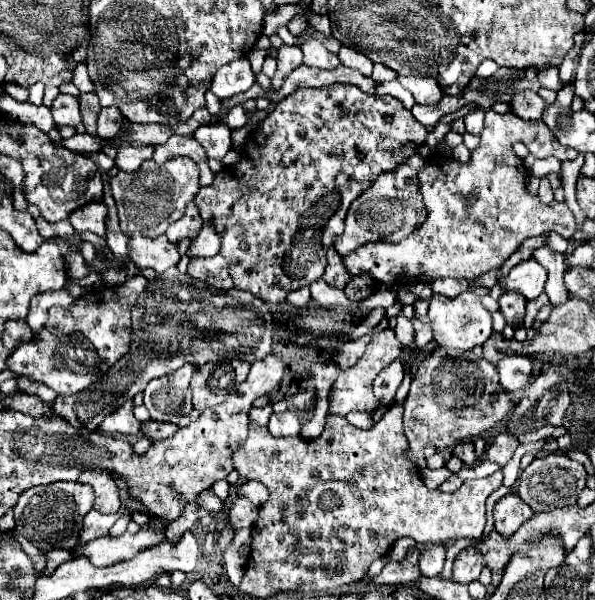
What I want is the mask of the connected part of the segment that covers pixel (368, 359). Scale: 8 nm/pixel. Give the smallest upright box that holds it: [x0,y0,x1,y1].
[329,330,411,416]

